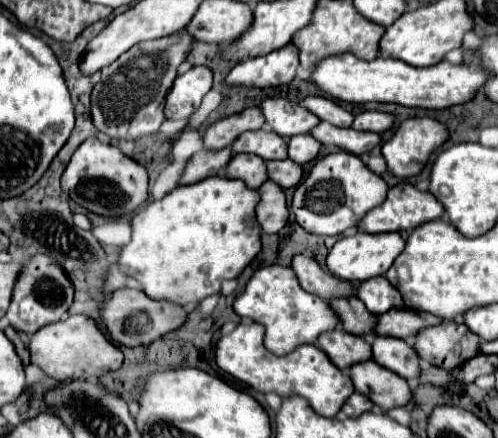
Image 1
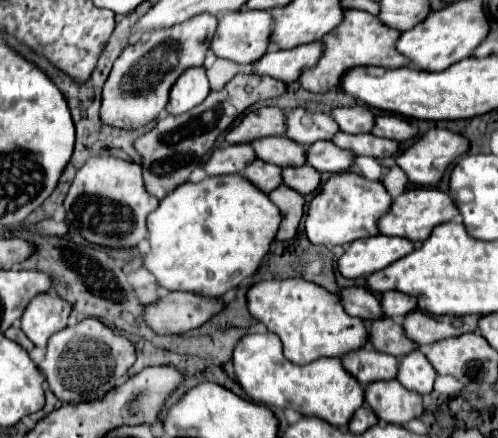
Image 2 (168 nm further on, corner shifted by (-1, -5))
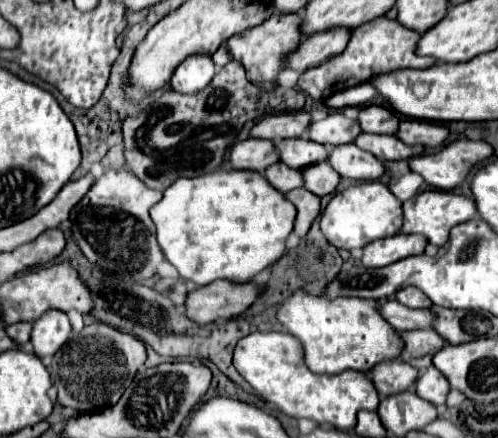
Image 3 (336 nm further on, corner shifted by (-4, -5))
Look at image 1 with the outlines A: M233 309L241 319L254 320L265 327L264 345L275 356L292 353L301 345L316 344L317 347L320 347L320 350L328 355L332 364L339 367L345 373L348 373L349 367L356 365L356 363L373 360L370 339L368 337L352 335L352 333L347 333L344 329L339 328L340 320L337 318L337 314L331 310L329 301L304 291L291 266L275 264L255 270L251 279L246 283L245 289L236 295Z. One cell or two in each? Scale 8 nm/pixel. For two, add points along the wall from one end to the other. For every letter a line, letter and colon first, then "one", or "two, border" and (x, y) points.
A: two, border (337, 326), (334, 330), (325, 331), (316, 340), (316, 343)

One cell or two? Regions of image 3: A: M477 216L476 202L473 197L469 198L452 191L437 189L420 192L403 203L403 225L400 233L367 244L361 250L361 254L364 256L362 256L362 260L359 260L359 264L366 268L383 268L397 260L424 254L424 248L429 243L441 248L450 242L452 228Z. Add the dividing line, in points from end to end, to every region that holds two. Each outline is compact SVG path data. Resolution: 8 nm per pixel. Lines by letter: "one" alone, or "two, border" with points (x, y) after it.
A: two, border (401, 232), (420, 233), (429, 242)

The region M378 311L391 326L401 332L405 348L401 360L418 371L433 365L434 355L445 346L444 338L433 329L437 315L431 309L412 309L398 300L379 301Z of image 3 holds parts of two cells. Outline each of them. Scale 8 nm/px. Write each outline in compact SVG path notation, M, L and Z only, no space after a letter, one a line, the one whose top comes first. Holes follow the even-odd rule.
M398 300L379 301L378 311L398 332L433 328L437 315L431 309L412 309Z
M433 328L402 331L401 337L405 343L401 360L411 364L418 371L433 365L434 355L445 346L444 338Z

